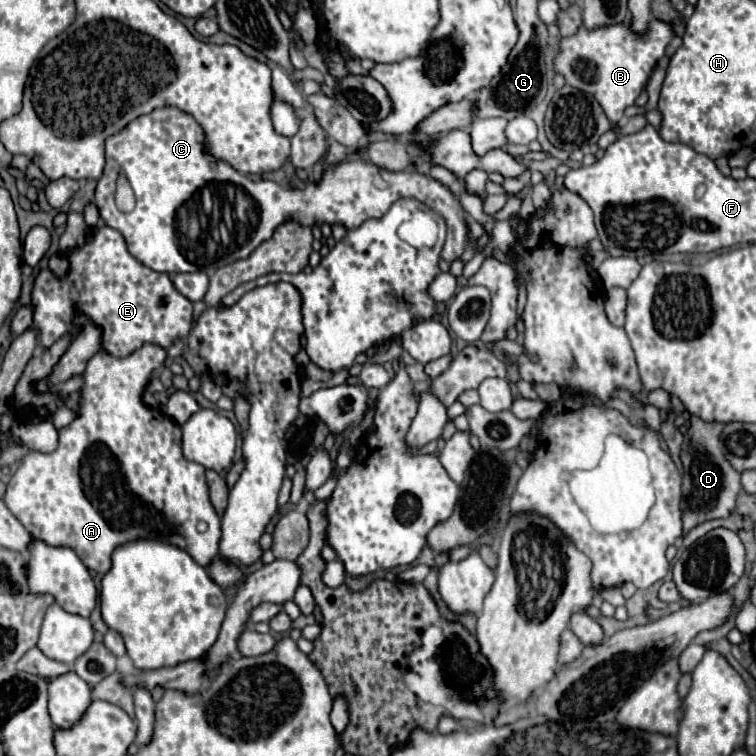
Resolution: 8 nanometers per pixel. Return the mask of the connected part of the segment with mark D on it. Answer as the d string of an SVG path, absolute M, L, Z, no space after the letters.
M694 414L690 416L690 428L684 436L684 444L680 452L680 460L684 466L682 500L680 500L684 536L702 522L728 518L736 508L736 498L742 490L740 472L724 458L720 450L718 436L722 428L724 428L722 422L706 422Z

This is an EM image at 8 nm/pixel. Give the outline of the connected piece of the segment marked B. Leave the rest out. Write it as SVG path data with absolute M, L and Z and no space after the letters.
M652 20L650 30L644 38L632 36L628 22L616 24L612 28L586 30L580 28L576 36L560 40L560 54L554 58L554 68L566 78L566 84L592 94L604 108L612 124L620 122L626 106L632 106L642 88L648 82L652 68L672 38L672 28L666 22Z

